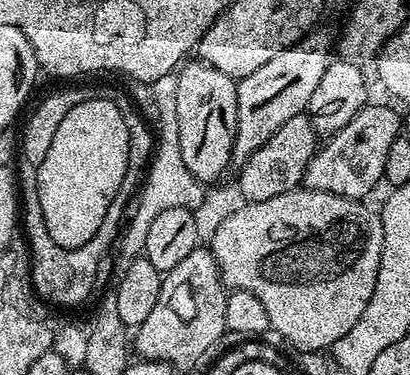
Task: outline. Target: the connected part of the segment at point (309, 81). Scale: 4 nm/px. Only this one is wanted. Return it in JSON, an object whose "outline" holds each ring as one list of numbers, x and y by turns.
{"outline":[[315,34,304,35,298,43,294,43,293,46,286,47,284,51,277,53,277,57,273,57,273,61,261,65,261,69,257,69,257,73,249,73,249,77,238,80,237,137,231,154,231,158,236,164,242,165,249,156,257,153,257,149,261,149,261,145,265,145,265,141,269,141,269,137,273,137,273,133,277,133,277,129,281,129,281,125,285,125,285,121,289,121,289,117,297,117,306,112,309,97,313,97,321,77,325,77,325,69,329,62,327,39,323,35]]}

